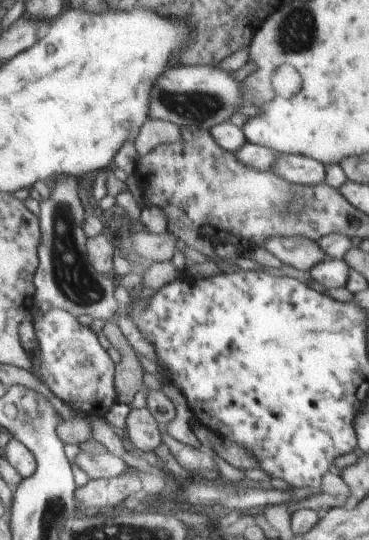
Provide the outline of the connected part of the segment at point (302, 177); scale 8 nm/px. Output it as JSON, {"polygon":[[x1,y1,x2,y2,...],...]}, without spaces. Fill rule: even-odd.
{"polygon":[[280,154,272,171,301,185,317,185,326,180,324,164,311,156,301,154]]}

